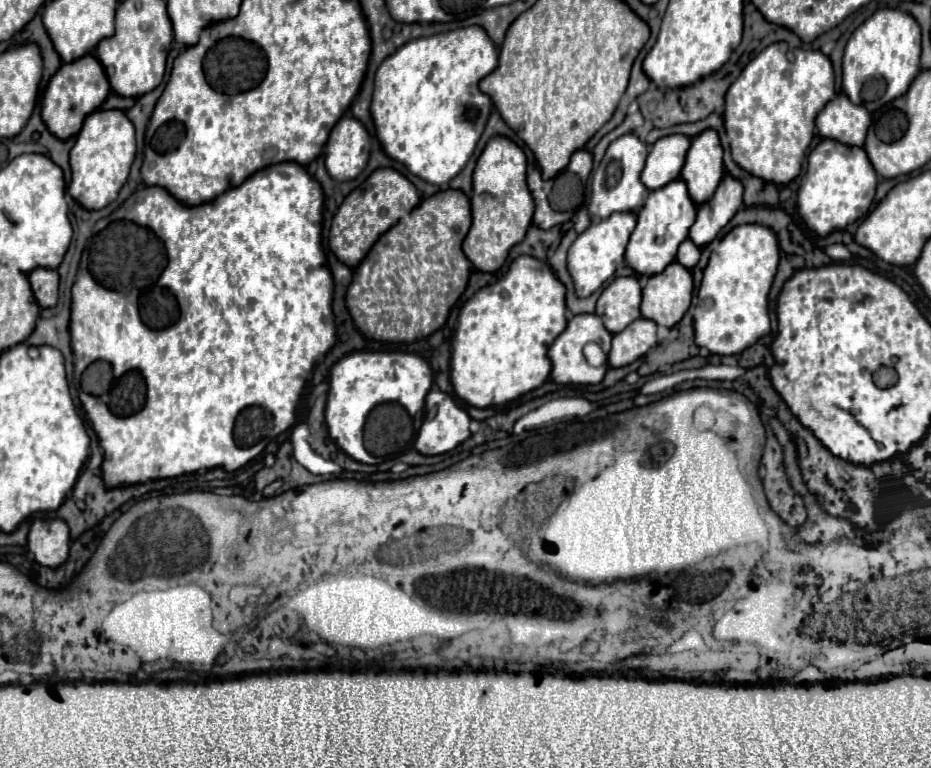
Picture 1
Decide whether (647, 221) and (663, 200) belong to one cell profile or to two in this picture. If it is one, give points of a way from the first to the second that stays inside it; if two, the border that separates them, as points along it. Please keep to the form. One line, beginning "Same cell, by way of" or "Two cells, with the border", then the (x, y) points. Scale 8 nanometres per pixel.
Same cell, by way of (654, 209)

